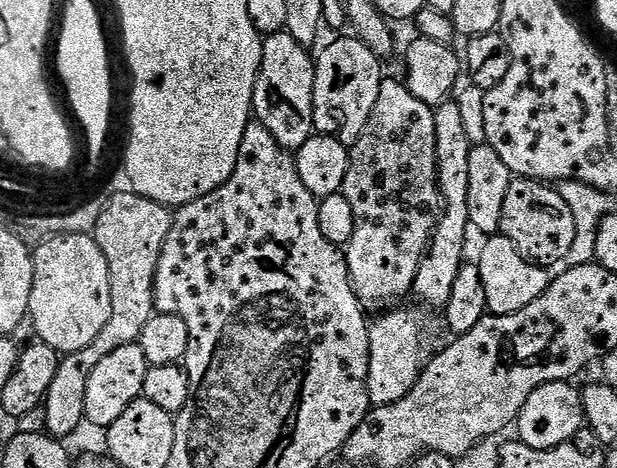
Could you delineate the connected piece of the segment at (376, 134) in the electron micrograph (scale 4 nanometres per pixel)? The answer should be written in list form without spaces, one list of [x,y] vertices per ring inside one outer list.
[[[385,78],[378,90],[378,102],[374,102],[374,110],[370,110],[370,118],[358,142],[351,145],[348,153],[348,169],[342,194],[354,210],[354,234],[346,246],[346,259],[352,285],[365,313],[383,313],[399,305],[403,301],[400,299],[412,292],[420,259],[436,228],[436,217],[441,211],[442,201],[436,181],[435,117],[433,108],[410,94],[407,83],[400,81],[399,84],[392,78]]]

